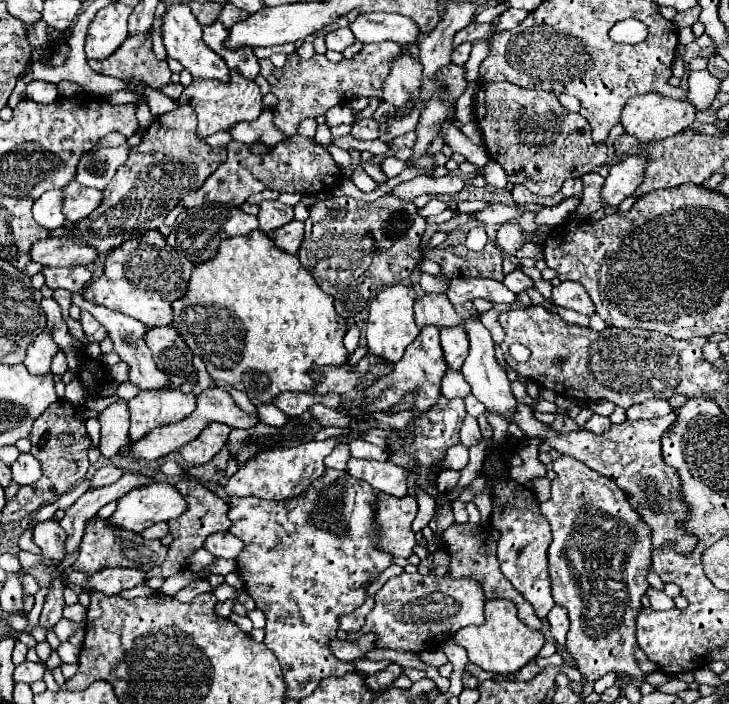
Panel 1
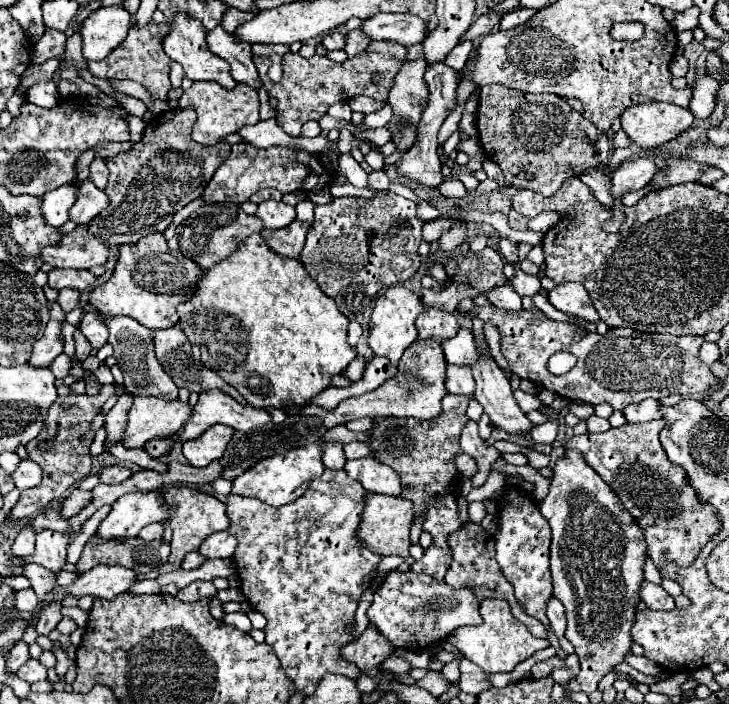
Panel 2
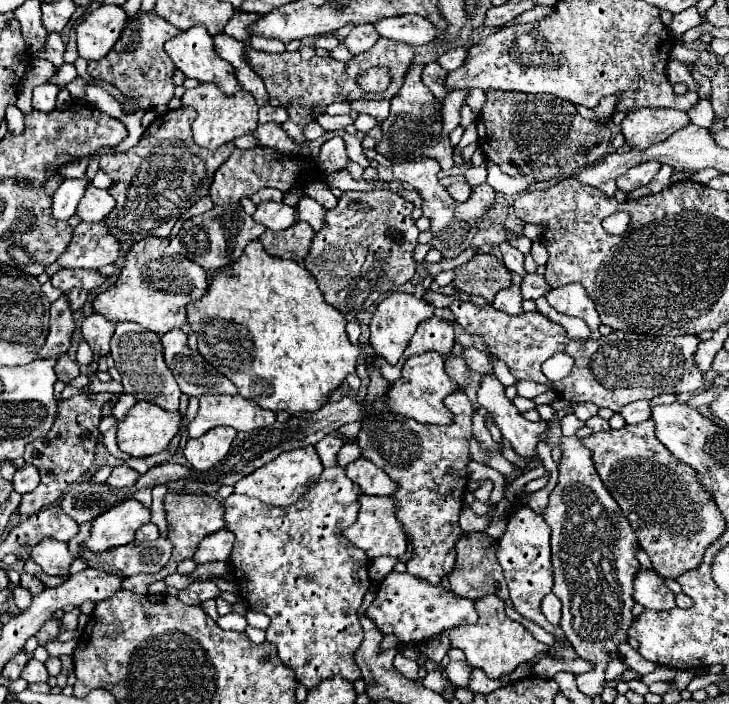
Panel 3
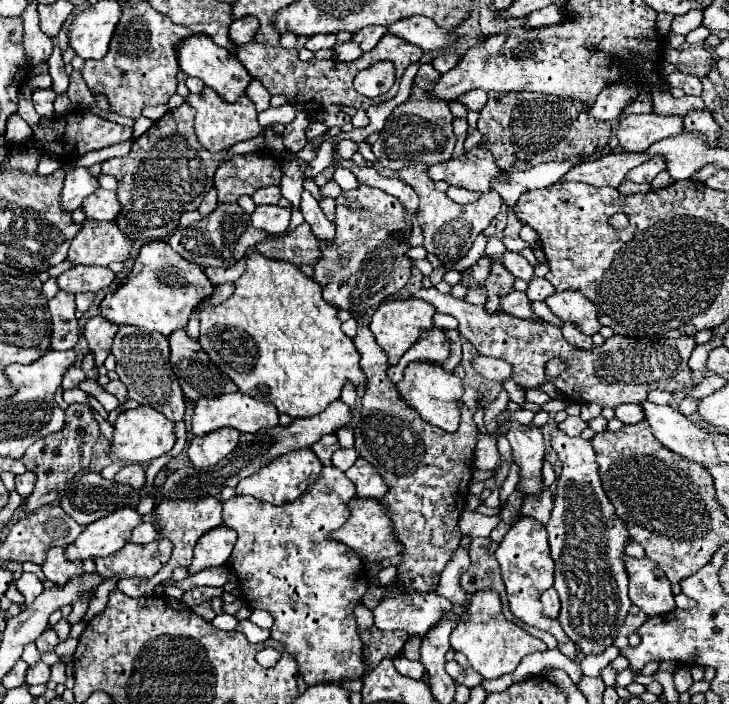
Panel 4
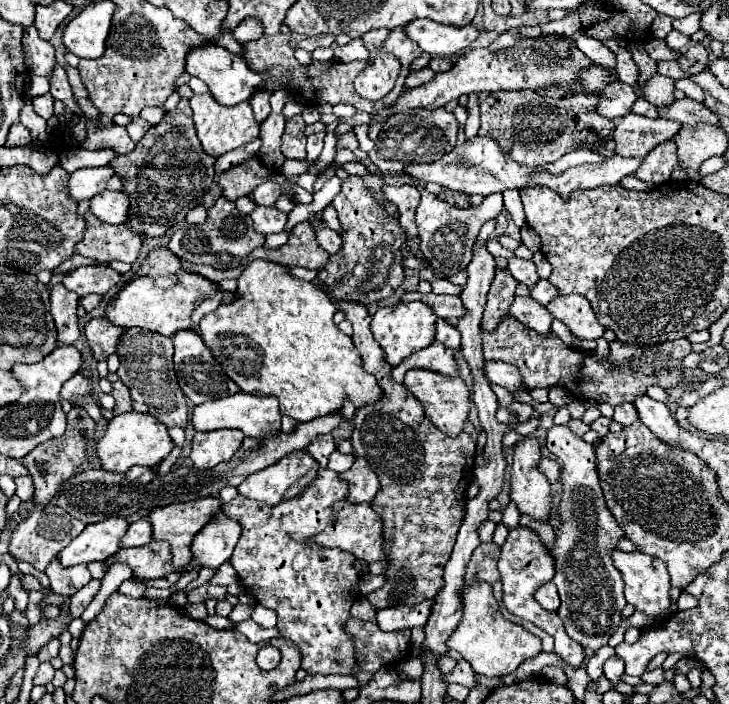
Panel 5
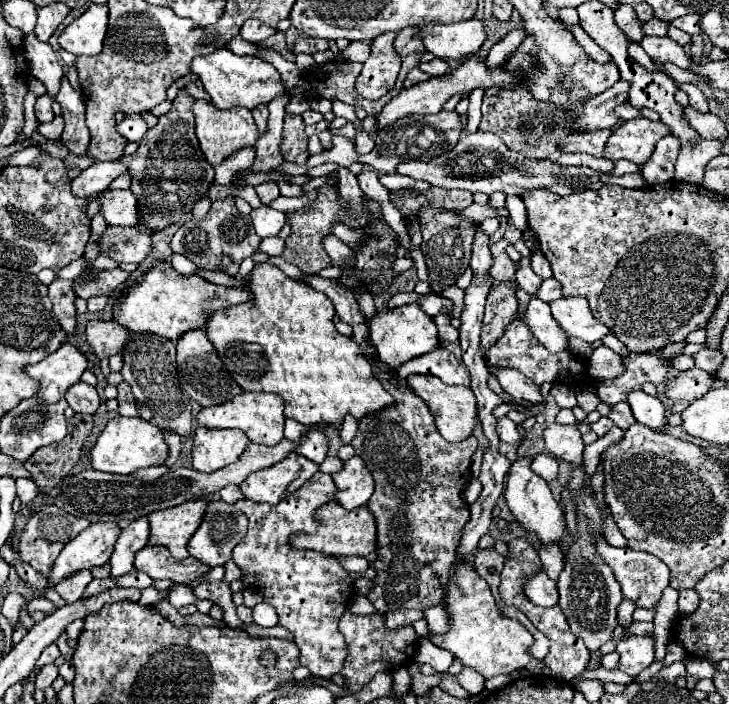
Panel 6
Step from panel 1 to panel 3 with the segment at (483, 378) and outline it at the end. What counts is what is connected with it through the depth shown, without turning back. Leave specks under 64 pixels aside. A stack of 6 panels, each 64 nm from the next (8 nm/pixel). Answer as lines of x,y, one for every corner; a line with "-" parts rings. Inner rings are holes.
494,374
484,376
480,390
476,394
478,404
494,416
494,422
500,428
502,436
512,444
514,452
530,464
532,460
538,458
536,446
548,424
524,420
516,410
516,406
506,398
504,390
506,388
496,380

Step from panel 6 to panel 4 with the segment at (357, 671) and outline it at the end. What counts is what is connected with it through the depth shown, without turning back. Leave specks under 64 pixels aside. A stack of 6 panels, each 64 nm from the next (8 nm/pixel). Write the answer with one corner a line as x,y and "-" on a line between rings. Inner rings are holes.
376,626
358,628
358,634
364,642
364,660
368,662
368,670
376,668
384,658
398,658
402,654
402,646
408,640
406,632
384,632

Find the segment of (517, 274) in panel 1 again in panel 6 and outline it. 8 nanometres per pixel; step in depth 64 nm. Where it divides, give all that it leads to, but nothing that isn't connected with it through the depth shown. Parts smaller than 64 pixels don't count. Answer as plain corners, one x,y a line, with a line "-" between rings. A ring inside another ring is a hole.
554,278
544,280
542,286
540,286
540,292
538,292
538,298
544,300
544,302
552,302
552,300
562,298
562,286
560,286
560,282
556,282

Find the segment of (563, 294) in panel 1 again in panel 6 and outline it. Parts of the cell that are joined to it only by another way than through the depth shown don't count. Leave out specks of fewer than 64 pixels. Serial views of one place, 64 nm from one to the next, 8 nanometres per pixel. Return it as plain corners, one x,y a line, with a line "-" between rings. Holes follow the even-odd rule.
560,298
556,302
550,302
550,308
560,328
572,338
598,342
604,334
610,332
592,316
588,302
584,298

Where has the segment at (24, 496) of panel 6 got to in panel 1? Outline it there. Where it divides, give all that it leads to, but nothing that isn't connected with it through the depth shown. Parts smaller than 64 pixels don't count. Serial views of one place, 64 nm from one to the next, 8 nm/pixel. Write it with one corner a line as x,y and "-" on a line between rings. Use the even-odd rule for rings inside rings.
20,454
20,458
12,464
12,476
14,476
14,482
18,486
28,486
28,484
34,484
40,476
42,476
42,470
40,470
40,462
32,456
32,454

